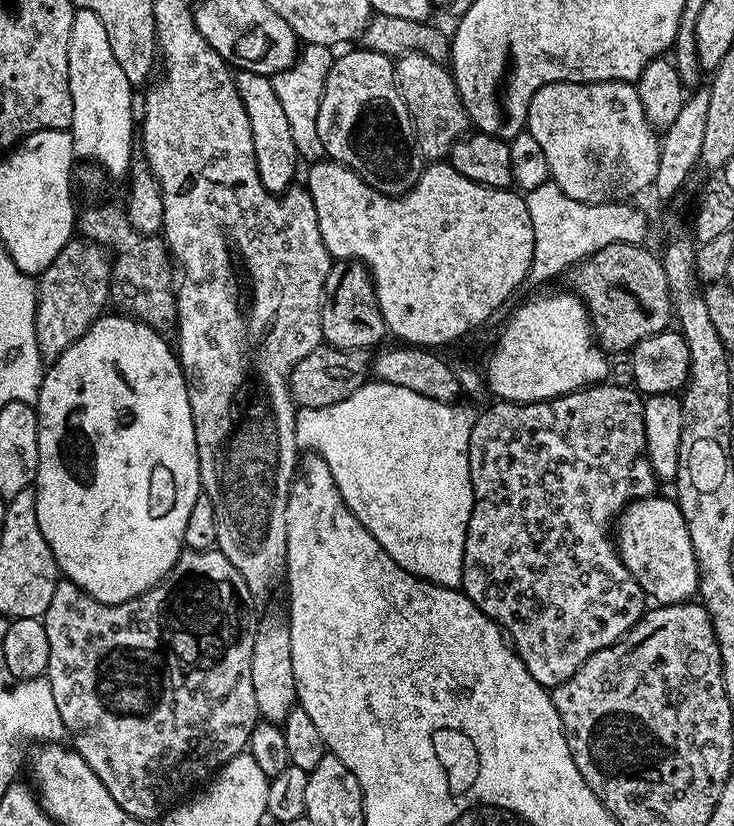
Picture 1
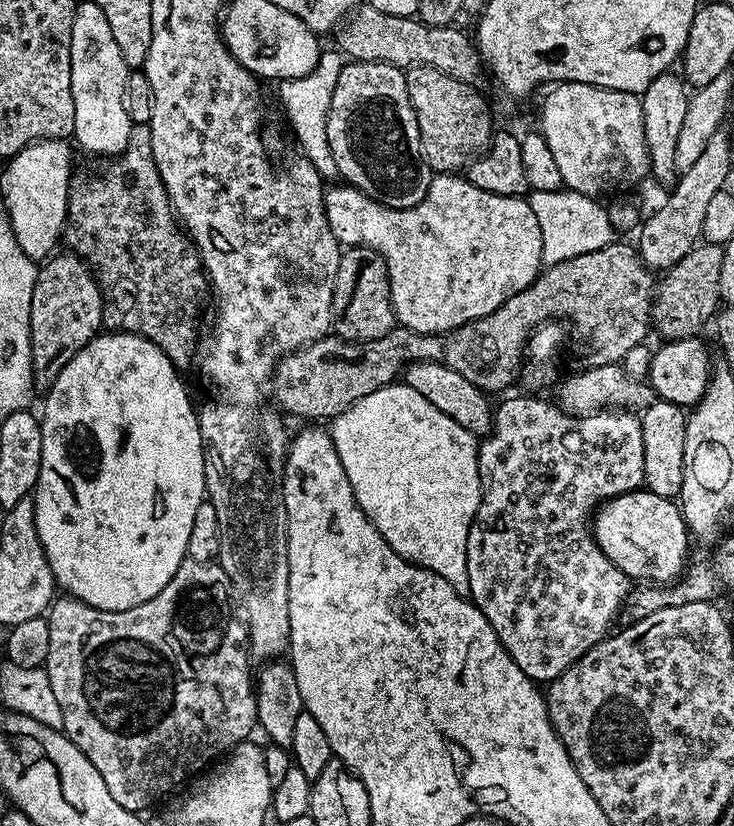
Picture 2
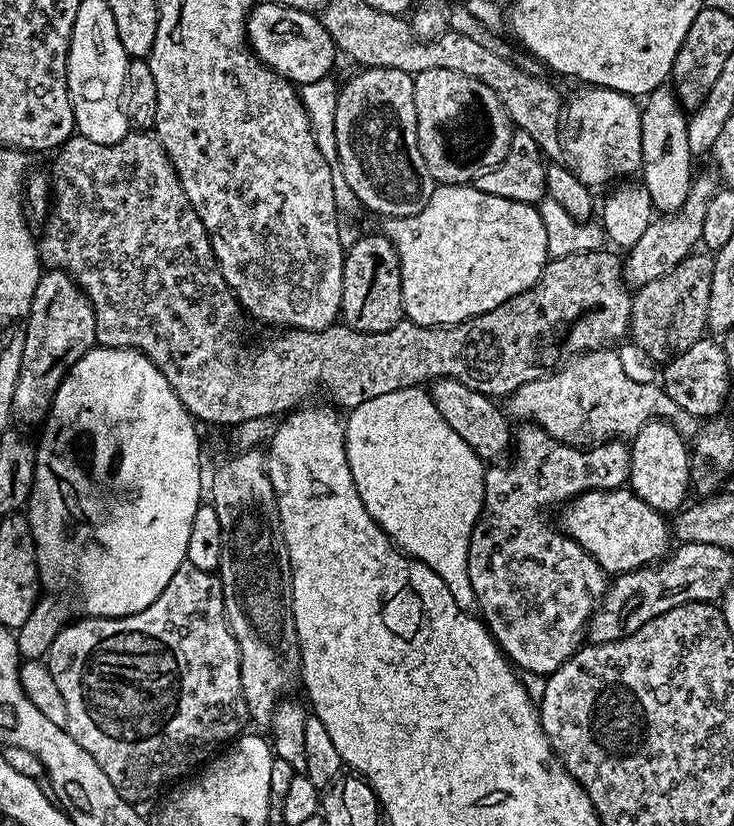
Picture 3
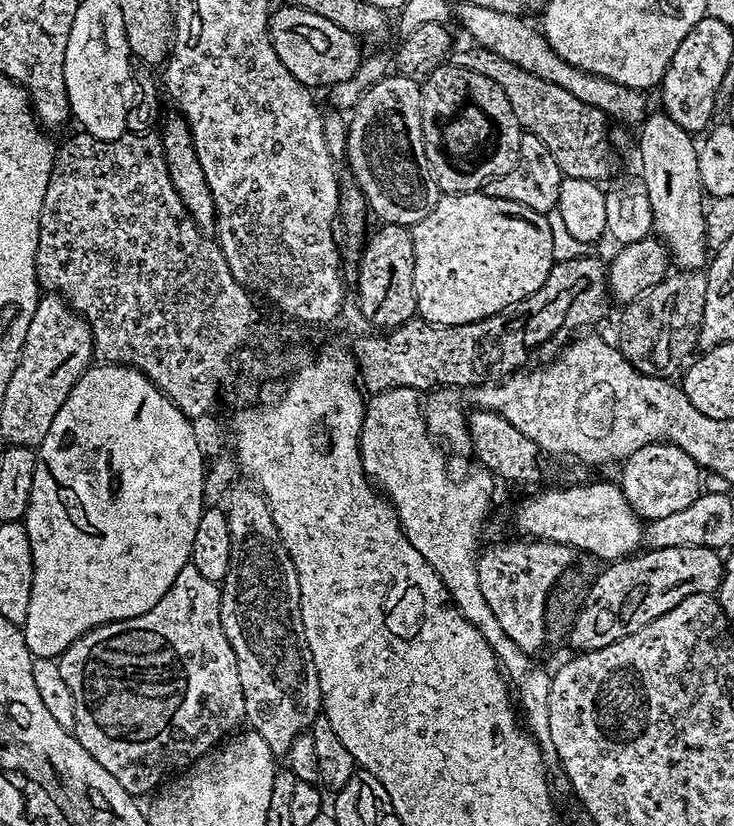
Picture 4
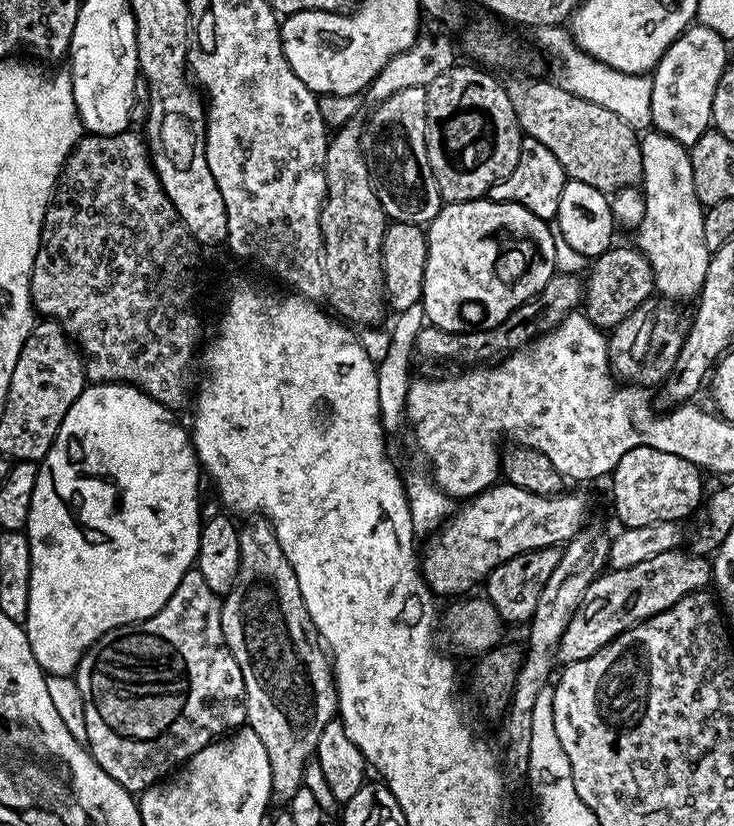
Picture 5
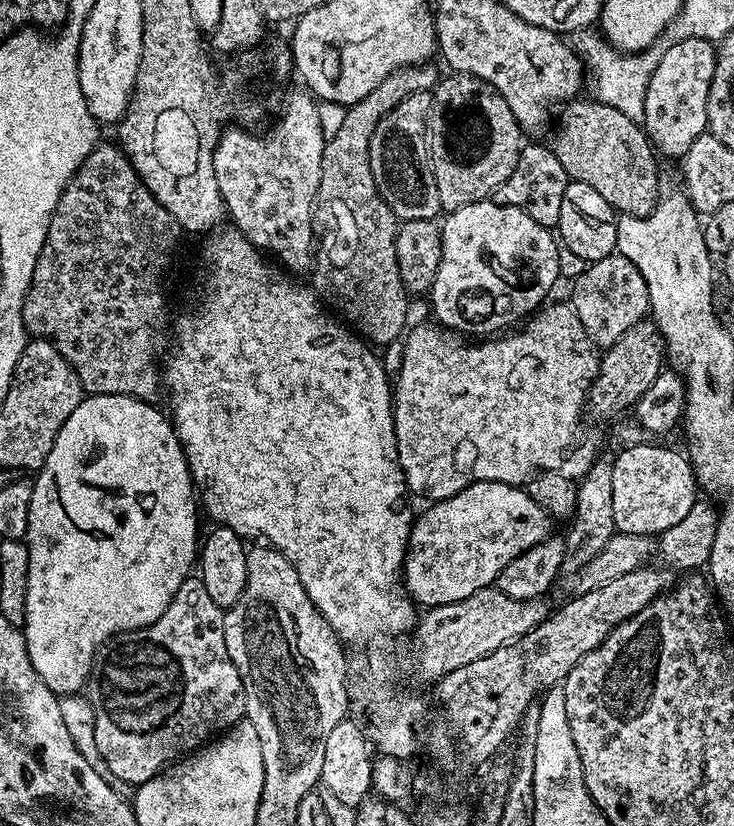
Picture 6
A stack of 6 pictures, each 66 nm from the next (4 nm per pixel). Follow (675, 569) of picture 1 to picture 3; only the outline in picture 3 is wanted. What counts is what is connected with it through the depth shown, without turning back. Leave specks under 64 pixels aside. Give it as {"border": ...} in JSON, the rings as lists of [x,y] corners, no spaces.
{"border":[[[597,488],[579,493],[564,512],[562,531],[581,544],[598,561],[605,573],[632,572],[655,564],[669,551],[670,524],[665,513],[651,508],[636,493],[623,488]]]}

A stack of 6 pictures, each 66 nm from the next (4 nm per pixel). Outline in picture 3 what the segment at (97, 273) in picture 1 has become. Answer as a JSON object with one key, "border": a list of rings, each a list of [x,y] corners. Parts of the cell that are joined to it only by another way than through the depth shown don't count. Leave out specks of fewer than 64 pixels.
{"border":[[[48,270],[34,290],[24,324],[24,349],[18,382],[14,386],[12,416],[24,424],[39,425],[52,408],[52,399],[66,374],[96,343],[96,315],[88,296],[66,272]]]}

